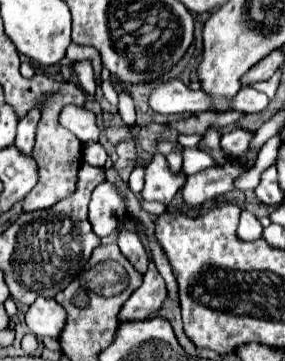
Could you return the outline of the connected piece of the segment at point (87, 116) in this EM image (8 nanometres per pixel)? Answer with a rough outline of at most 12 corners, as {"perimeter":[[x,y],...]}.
{"perimeter":[[65,106],[59,124],[83,146],[99,142],[97,116],[83,106]]}

